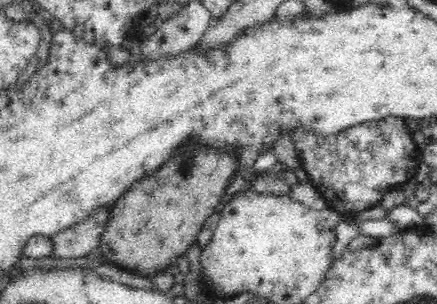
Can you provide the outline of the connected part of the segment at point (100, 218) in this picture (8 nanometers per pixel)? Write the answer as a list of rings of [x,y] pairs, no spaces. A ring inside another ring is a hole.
[[[99,208],[92,216],[51,237],[54,243],[51,258],[80,258],[96,252],[108,214],[108,208]]]

